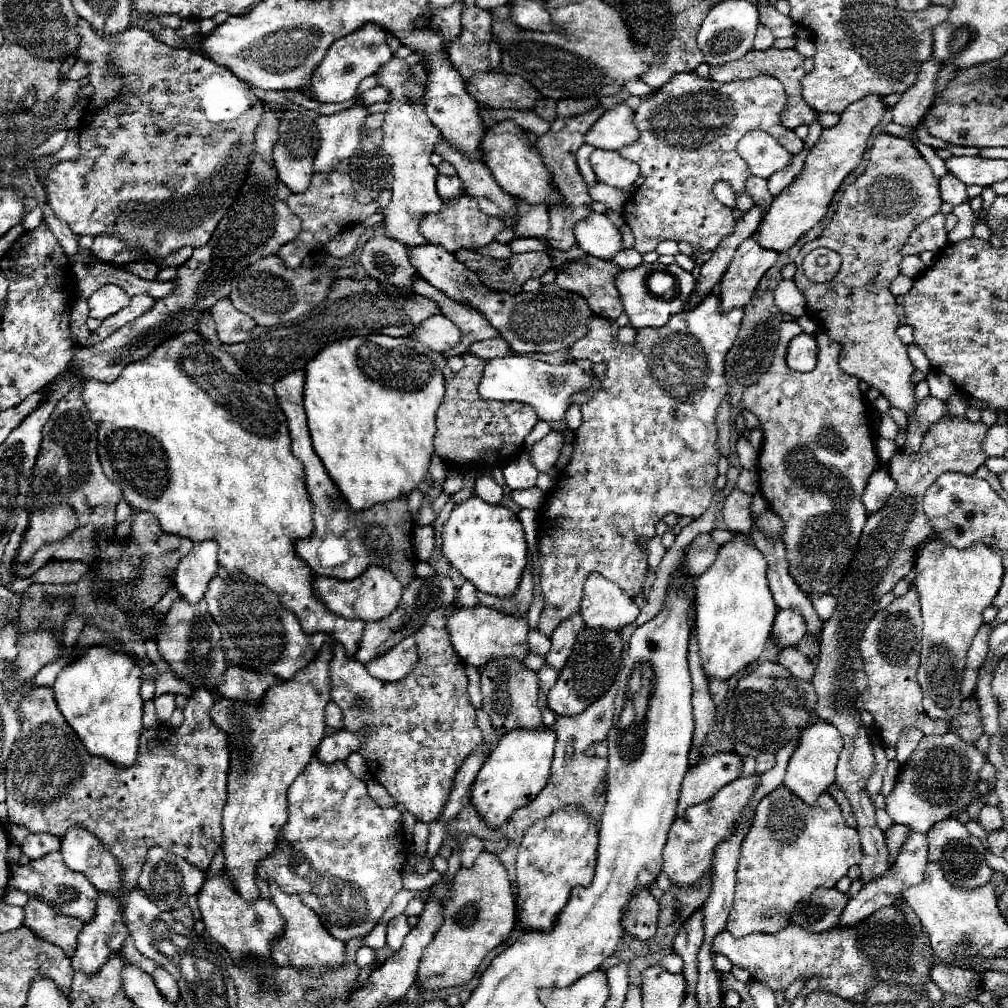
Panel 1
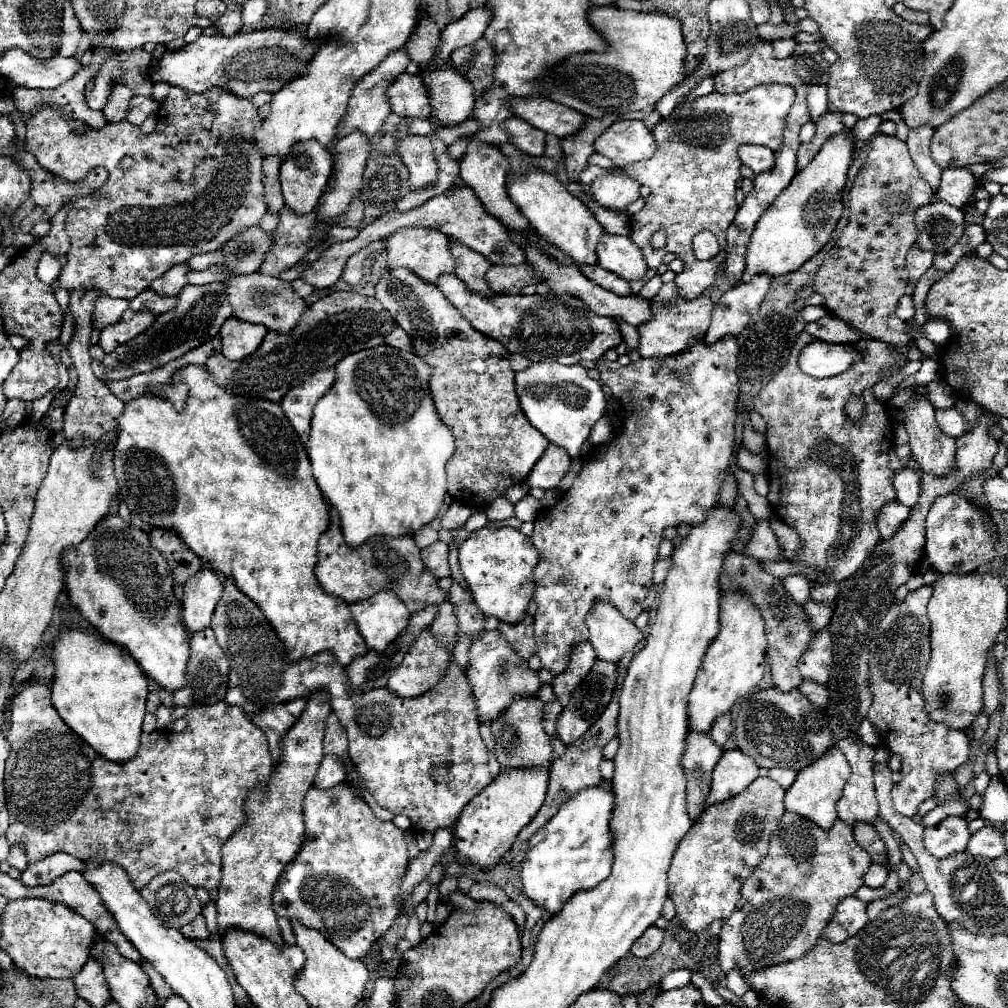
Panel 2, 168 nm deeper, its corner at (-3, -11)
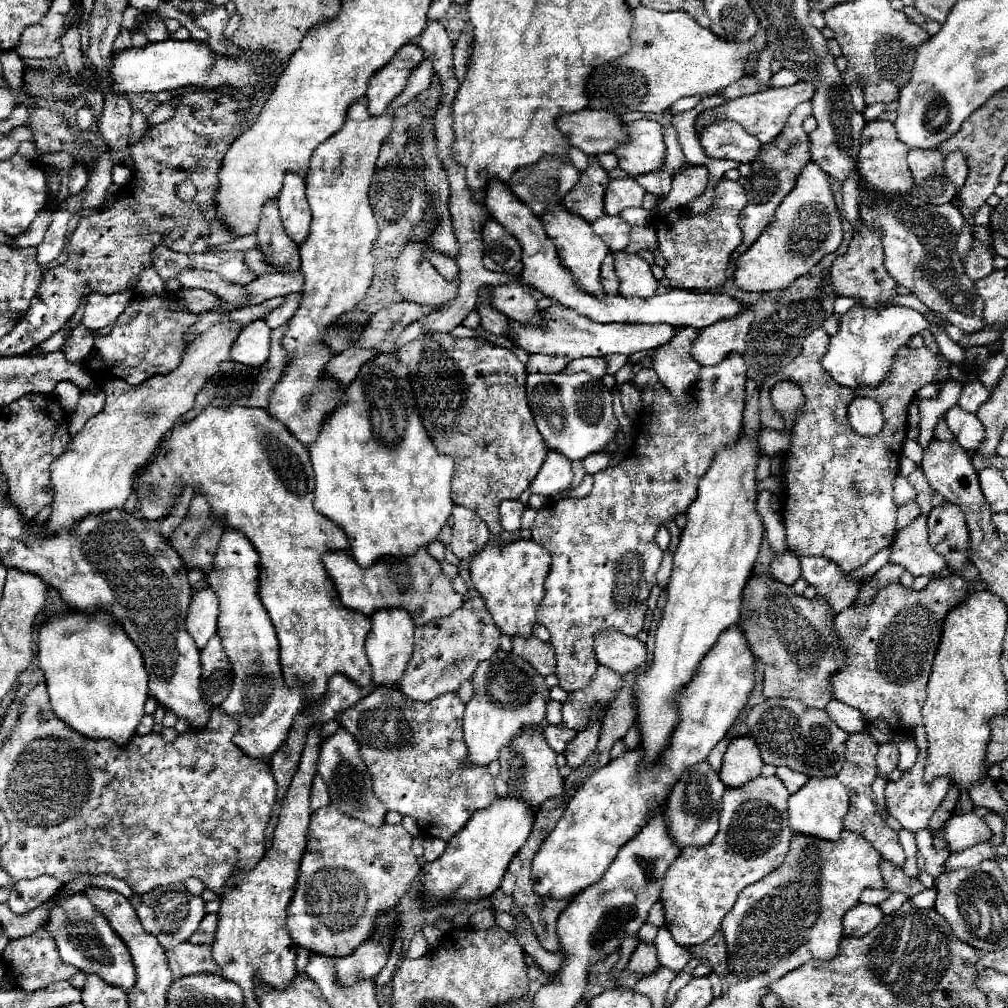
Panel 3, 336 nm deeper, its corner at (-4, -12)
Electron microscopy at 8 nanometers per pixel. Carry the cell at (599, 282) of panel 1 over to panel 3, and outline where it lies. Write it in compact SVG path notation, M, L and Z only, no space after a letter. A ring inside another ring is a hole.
M607 254L603 264L601 264L601 282L603 288L609 296L617 296L619 294L619 278L615 274L615 266L613 266L613 256Z

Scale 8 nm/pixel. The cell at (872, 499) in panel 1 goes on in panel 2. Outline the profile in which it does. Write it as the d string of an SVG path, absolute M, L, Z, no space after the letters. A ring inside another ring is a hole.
M888 501L884 503L884 507L880 507L878 515L876 515L876 525L878 525L878 531L884 539L890 539L898 527L908 519L910 515L910 509L904 507L902 503L898 501Z

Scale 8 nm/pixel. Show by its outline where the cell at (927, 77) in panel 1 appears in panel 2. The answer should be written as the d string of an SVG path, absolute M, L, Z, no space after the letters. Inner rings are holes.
M914 127L914 129L908 131L908 141L906 143L908 143L910 155L912 155L914 163L916 163L916 167L920 169L922 177L932 185L932 189L938 189L942 169L930 157L932 133L934 133L932 127Z

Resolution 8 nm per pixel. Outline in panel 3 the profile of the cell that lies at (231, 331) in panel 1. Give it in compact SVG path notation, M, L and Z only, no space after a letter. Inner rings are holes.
M255 320L247 328L241 330L237 340L231 348L231 358L239 364L247 366L259 366L265 364L269 358L269 340L271 328L265 324L265 320Z

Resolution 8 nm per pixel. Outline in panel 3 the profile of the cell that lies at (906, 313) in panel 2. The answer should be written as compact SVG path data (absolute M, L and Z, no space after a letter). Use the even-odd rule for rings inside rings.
M855 304L851 310L839 316L839 332L831 336L829 350L823 356L823 368L833 376L833 380L845 388L877 386L885 382L891 372L897 352L909 344L909 340L923 329L929 329L935 337L940 352L952 364L960 364L965 359L965 350L956 344L944 331L933 323L927 322L917 310L907 306L887 306L887 308L865 308Z

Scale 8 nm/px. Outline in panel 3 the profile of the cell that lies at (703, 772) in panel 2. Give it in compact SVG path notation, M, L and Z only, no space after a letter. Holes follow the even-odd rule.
M707 762L695 764L681 774L665 806L667 830L679 850L687 846L711 844L713 836L719 830L719 810L721 810L723 792L725 792L725 784L719 780L719 776L713 772L713 768Z

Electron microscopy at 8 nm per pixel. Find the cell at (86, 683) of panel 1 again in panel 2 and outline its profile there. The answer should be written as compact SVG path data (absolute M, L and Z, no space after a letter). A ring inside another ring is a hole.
M68 631L54 643L52 659L56 665L52 703L62 721L104 759L114 763L134 759L146 715L148 679L132 655L106 639Z

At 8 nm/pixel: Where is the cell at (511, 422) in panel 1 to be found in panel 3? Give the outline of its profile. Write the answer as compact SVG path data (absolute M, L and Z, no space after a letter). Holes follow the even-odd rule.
M439 332L421 334L411 344L399 348L397 360L409 368L415 404L429 438L441 454L455 460L453 502L479 514L487 522L489 530L495 532L493 536L499 536L499 532L503 532L499 522L499 504L503 500L519 498L519 494L537 476L549 450L527 406L525 364L509 348L495 346L481 338L453 338L451 334Z

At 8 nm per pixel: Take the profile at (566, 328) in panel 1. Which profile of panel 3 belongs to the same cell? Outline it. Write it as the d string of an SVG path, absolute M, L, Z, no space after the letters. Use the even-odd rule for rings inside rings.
M551 306L547 312L541 312L545 318L545 326L523 326L517 322L511 324L513 338L519 348L529 354L559 354L569 356L571 360L581 356L607 356L607 354L625 354L631 356L641 350L651 350L667 344L677 328L673 324L599 324L585 316L577 316L577 312L561 306Z

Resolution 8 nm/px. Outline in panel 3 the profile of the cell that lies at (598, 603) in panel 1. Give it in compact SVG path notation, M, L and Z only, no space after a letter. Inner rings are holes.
M609 628L595 640L595 656L599 664L623 676L627 672L637 672L645 664L647 650L637 638L629 638L619 630Z

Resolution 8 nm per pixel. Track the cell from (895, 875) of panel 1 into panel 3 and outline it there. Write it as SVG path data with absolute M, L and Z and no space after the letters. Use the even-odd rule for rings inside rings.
M975 812L953 814L947 820L943 832L945 832L945 840L947 840L947 846L951 852L961 852L973 844L991 842L991 838L993 838L991 828Z

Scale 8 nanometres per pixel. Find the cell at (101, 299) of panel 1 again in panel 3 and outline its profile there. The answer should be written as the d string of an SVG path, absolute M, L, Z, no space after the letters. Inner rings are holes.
M131 290L117 292L113 296L93 292L93 296L87 296L87 306L81 324L85 324L91 330L101 330L117 320L117 316L125 310L129 300L131 300Z

